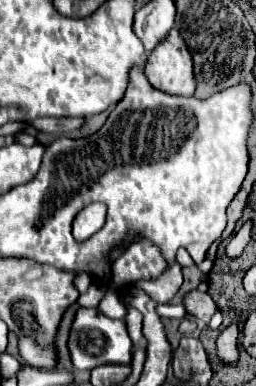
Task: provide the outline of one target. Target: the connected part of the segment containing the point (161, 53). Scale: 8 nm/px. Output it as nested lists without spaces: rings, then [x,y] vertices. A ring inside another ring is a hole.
[[[174,27],[164,41],[148,55],[144,73],[152,87],[166,89],[166,93],[190,97],[196,91],[192,53],[182,39],[178,27]]]

